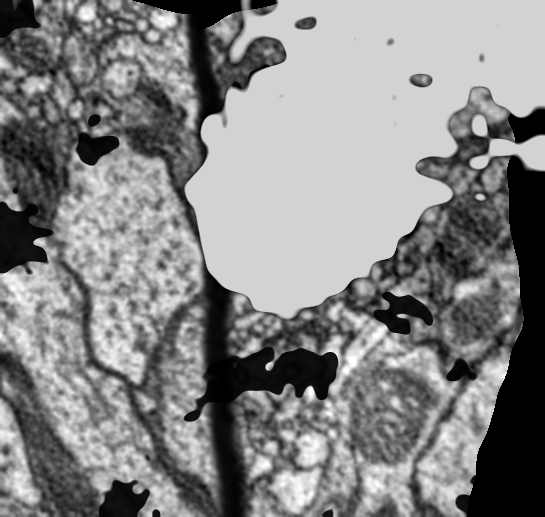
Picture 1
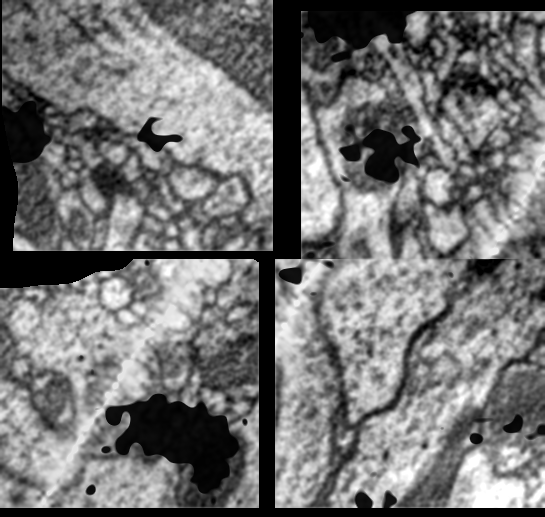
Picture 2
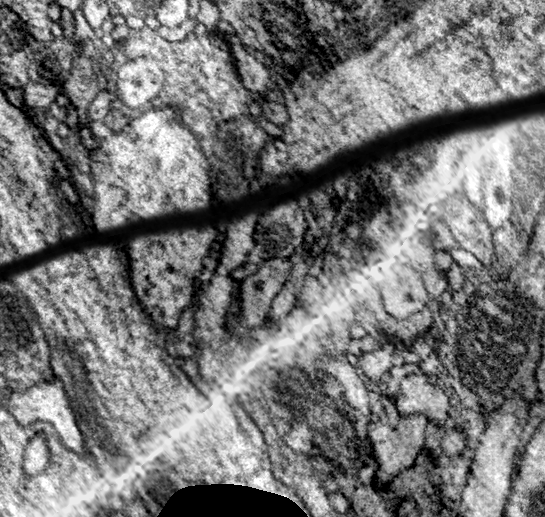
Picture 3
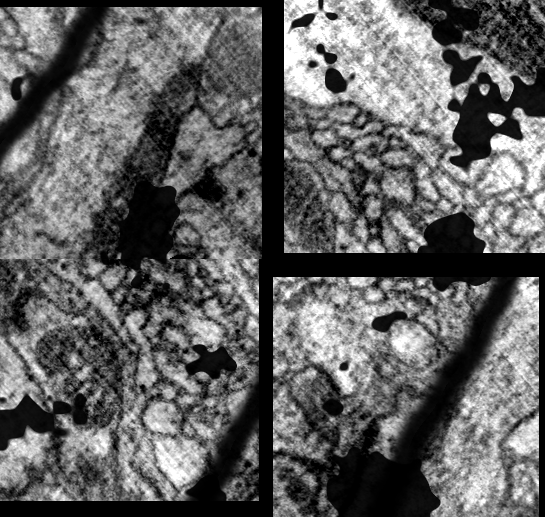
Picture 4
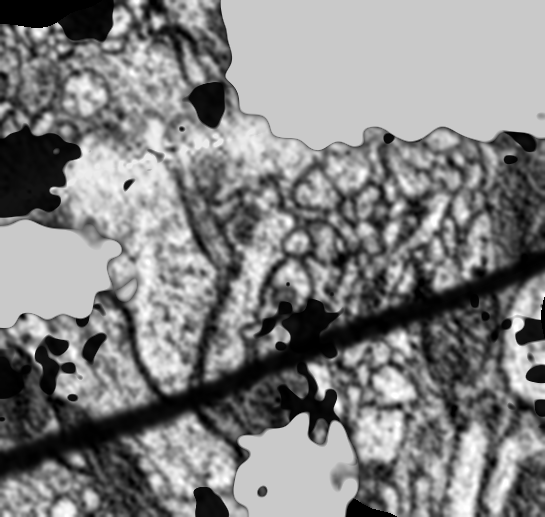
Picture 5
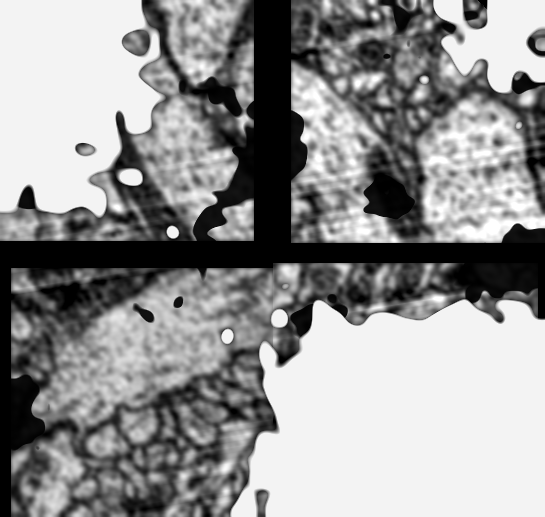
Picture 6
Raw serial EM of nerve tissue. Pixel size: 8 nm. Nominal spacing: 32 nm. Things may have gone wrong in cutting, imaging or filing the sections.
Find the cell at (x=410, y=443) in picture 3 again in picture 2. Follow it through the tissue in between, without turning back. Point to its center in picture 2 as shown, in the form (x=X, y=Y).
(x=445, y=226)

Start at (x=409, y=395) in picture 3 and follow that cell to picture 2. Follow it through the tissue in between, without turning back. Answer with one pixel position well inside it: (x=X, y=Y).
(x=437, y=186)

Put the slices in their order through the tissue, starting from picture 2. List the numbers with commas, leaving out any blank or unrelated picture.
2, 1, 4, 5, 6, 3

